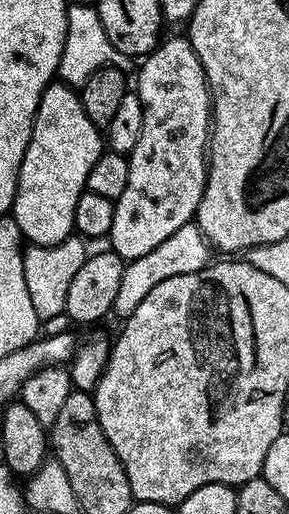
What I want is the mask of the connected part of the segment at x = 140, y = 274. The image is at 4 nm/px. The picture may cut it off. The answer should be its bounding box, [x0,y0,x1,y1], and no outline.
[112,224,210,320]

